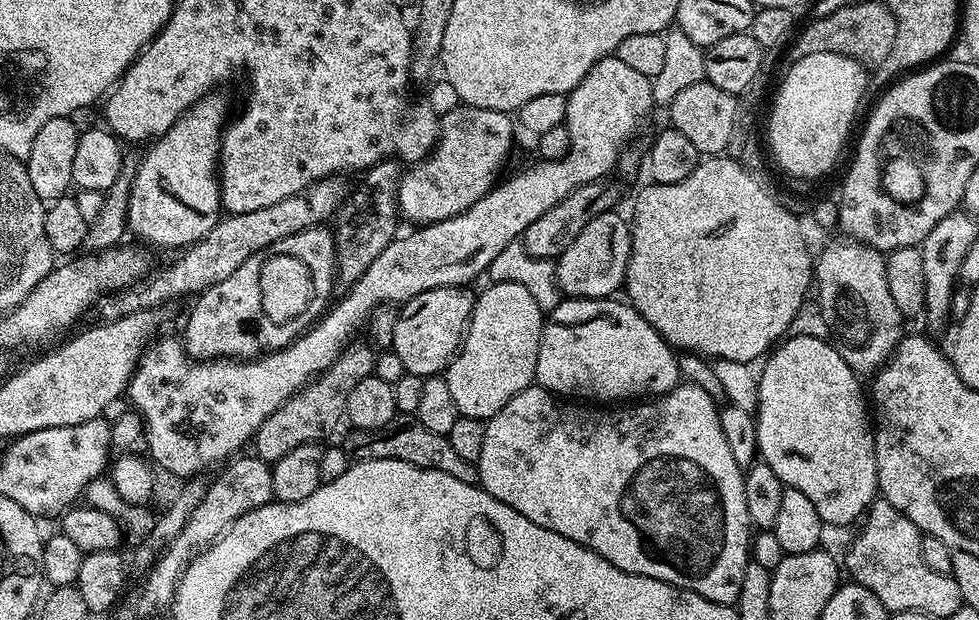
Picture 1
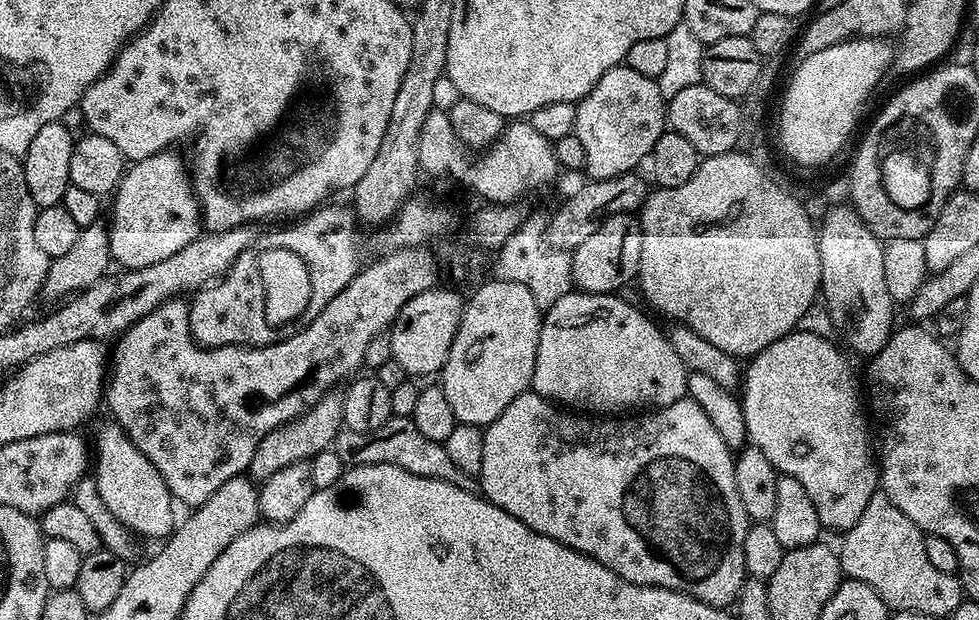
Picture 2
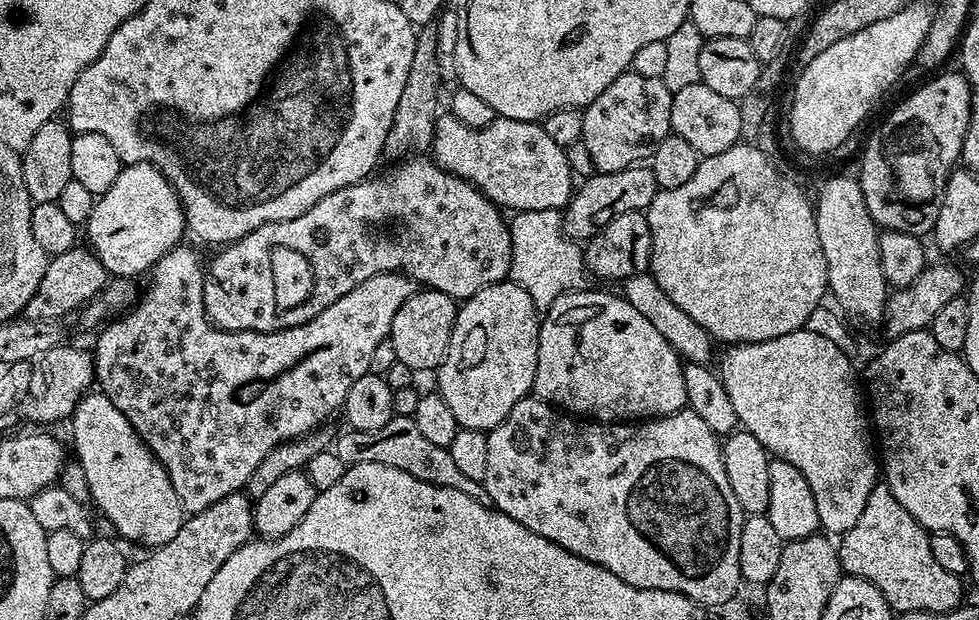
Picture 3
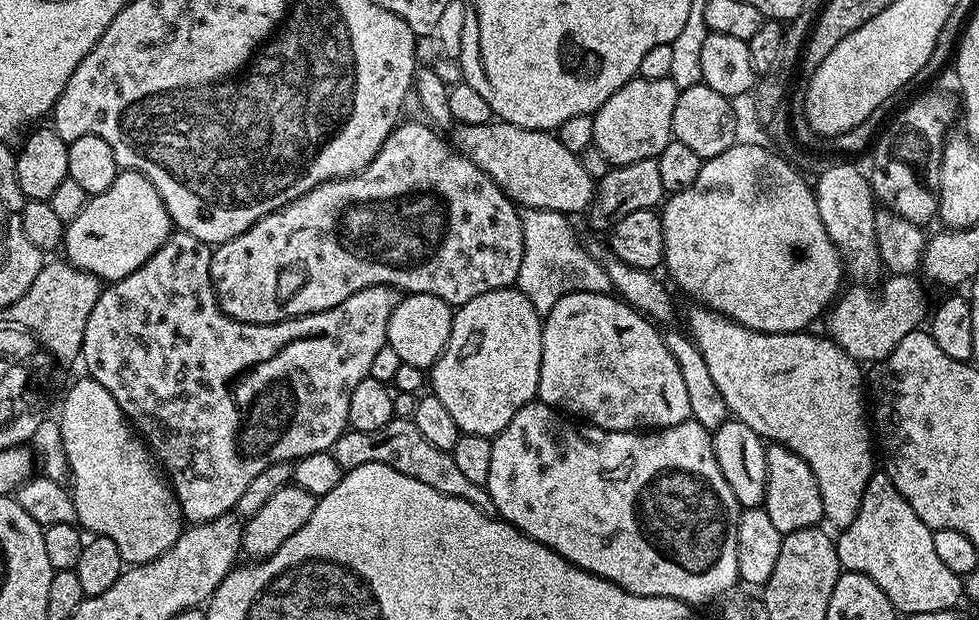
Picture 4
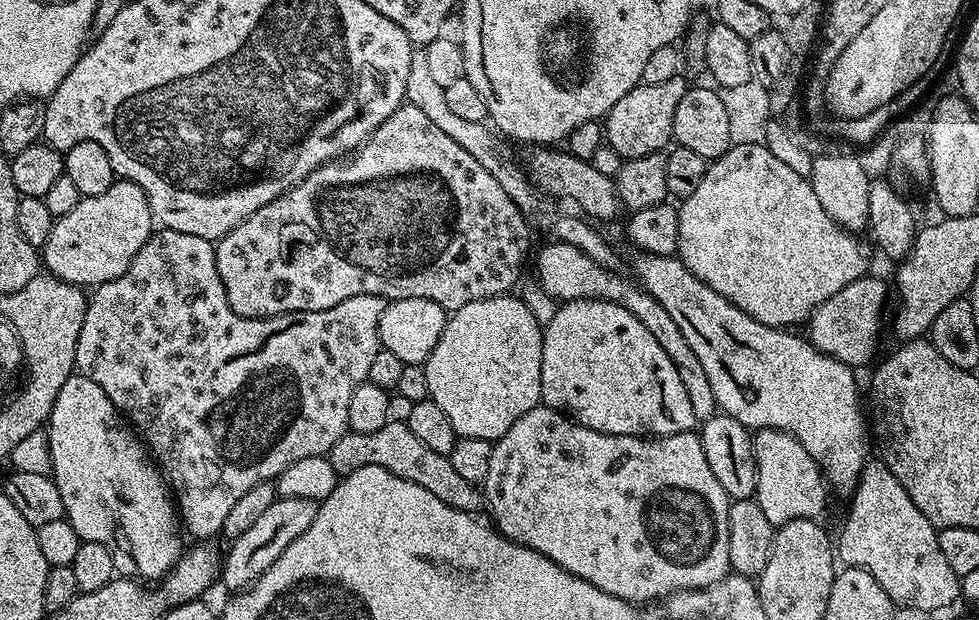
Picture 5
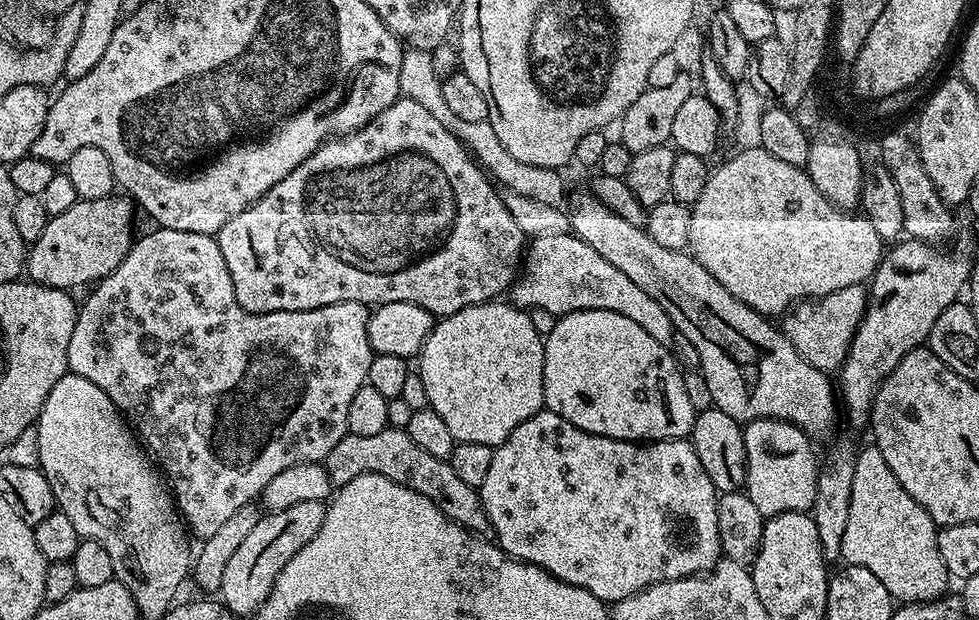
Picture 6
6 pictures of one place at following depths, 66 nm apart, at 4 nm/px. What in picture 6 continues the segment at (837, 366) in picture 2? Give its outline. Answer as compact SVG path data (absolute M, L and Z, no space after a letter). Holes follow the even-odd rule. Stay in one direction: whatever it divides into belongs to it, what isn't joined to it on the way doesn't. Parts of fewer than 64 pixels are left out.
M591 191L580 192L572 200L570 207L571 231L579 240L586 242L586 246L594 246L606 262L618 266L626 278L630 278L666 314L670 314L672 325L676 328L681 337L688 339L688 344L700 355L698 371L704 377L706 386L710 390L710 398L713 405L720 408L730 418L741 422L750 420L785 420L802 431L808 433L809 437L817 438L823 432L828 432L836 424L836 412L838 416L838 392L834 387L834 380L831 375L806 362L798 350L785 338L783 331L776 328L769 317L756 312L746 302L738 302L706 266L702 266L696 257L687 251L666 250L666 246L658 246L654 238L644 228L634 226L626 222L626 218L618 218L609 208Z

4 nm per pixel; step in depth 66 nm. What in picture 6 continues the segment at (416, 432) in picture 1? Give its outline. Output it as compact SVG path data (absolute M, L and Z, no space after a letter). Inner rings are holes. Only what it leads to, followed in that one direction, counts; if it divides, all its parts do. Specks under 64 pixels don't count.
M386 427L382 434L369 434L367 438L346 435L338 442L338 446L334 446L334 450L330 450L322 463L330 474L333 485L350 482L350 478L358 478L358 474L382 474L430 498L430 502L439 506L442 514L446 514L449 520L461 524L473 534L483 533L483 528L485 531L489 527L488 515L484 513L479 491L466 486L466 482L462 482L462 478L454 474L447 460L434 458L434 454L426 454L426 450L422 450L422 446L418 446L405 429Z

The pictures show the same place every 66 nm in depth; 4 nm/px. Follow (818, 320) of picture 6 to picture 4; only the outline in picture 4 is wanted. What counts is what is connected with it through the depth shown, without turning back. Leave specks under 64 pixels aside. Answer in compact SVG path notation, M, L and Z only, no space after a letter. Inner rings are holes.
M889 275L887 279L877 296L872 296L871 290L868 289L871 287L852 286L856 288L850 289L848 293L845 291L827 313L827 335L840 345L841 350L851 360L857 362L884 360L892 353L894 346L898 346L898 342L902 342L906 334L917 331L923 325L920 323L923 320L925 323L929 315L930 308L924 305L925 285L915 275Z

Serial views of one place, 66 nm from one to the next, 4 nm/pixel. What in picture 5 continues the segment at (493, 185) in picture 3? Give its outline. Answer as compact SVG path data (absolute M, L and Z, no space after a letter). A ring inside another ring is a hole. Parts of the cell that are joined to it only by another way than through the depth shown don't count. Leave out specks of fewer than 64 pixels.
M548 146L535 149L532 161L526 164L530 179L537 189L548 188L552 196L569 196L577 204L585 217L597 216L600 220L612 220L622 212L620 196L616 192L616 181L606 174L598 174L594 166L587 160L579 160L566 150L553 150Z

